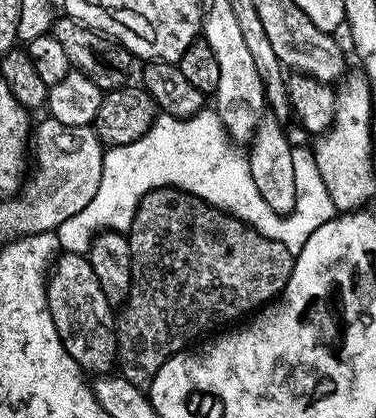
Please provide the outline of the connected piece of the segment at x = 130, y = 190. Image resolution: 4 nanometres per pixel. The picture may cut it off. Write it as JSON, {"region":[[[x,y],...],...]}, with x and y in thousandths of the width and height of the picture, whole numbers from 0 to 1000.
{"region":[[[540,261],[505,282],[457,282],[452,273],[420,270],[407,301],[370,335],[279,359],[263,450],[242,488],[152,541],[154,591],[178,608],[234,610],[250,560],[274,550],[343,553],[380,469],[404,455],[457,445],[463,455],[492,455],[551,488],[620,512],[678,545],[678,555],[710,565],[710,574],[742,574],[742,584],[785,612],[806,584],[816,584],[827,555],[859,545],[859,536],[880,529],[899,505],[891,488],[880,488],[859,421],[848,421],[848,392],[838,392],[830,356],[819,347],[782,347],[774,376],[785,402],[785,498],[763,514],[742,514],[678,450],[660,376],[612,337],[572,261]]]}

